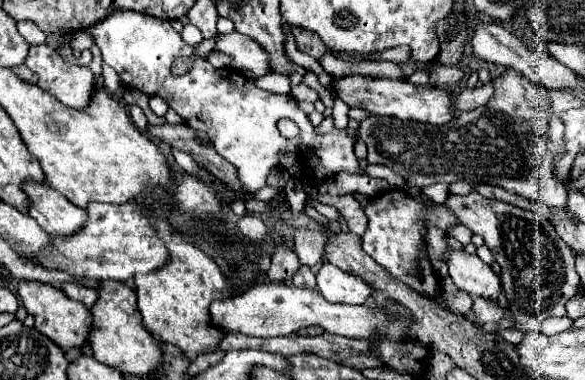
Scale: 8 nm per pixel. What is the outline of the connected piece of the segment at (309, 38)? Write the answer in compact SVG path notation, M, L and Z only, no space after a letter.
M293 28L293 38L295 38L297 50L303 52L303 54L309 54L313 58L321 58L323 54L329 52L315 32L309 32L309 30L303 30L303 28Z

